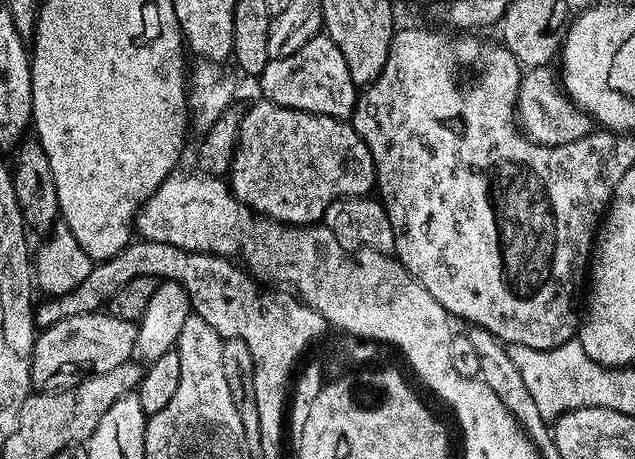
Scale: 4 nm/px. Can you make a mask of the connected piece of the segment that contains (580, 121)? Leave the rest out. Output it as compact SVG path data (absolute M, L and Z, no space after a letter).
M552 65L535 66L526 69L521 76L521 88L517 97L517 121L525 135L540 146L558 146L583 140L583 136L592 134L595 124L590 115L574 106L565 93L559 74Z

